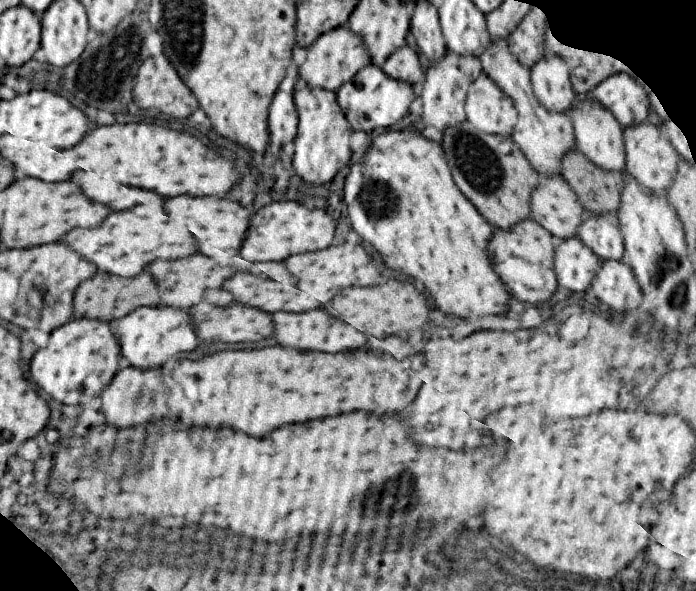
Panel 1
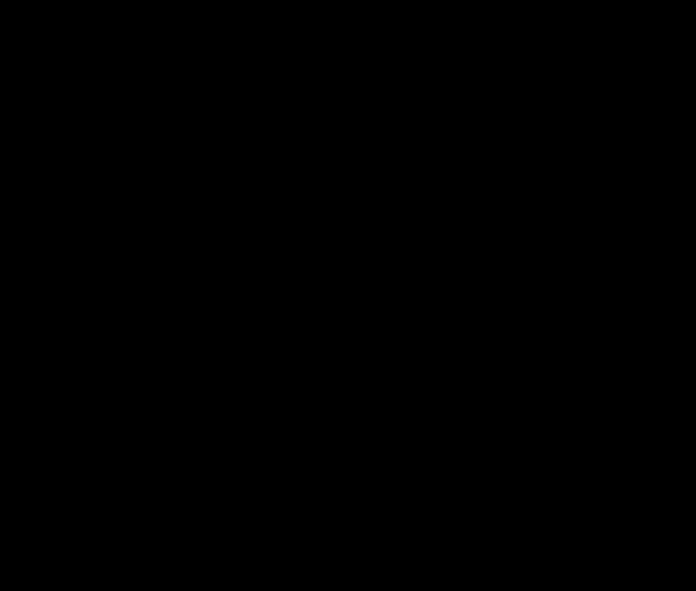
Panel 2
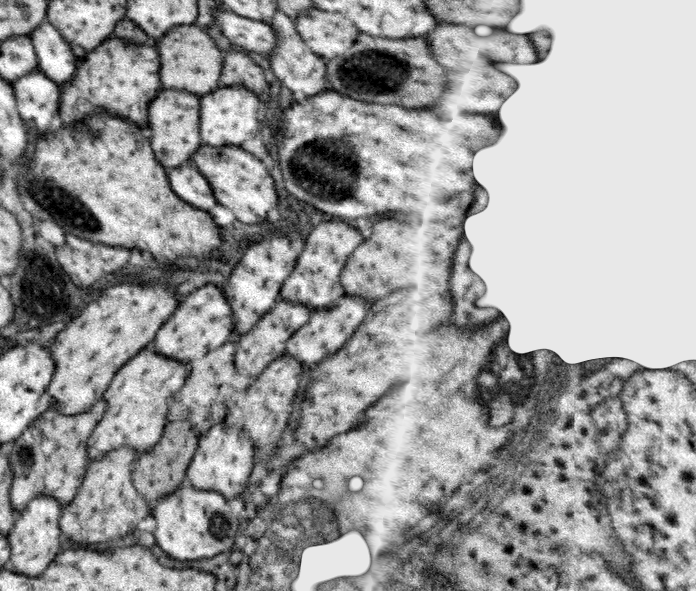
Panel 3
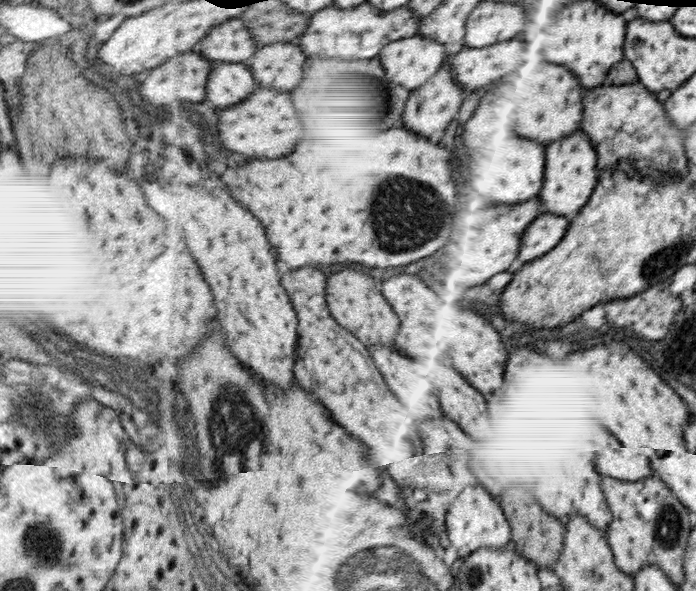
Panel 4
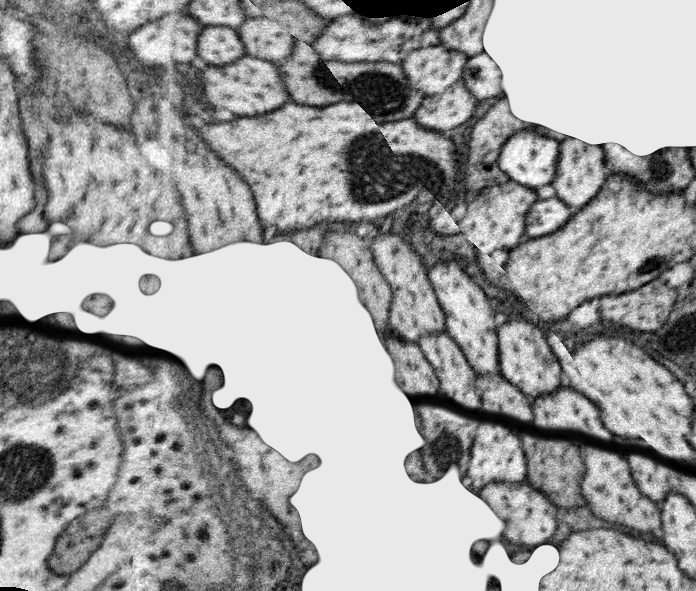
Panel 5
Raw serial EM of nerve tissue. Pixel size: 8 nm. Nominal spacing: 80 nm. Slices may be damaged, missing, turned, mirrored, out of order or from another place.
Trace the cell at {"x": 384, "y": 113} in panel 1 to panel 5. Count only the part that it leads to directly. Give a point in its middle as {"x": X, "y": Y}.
{"x": 528, "y": 158}

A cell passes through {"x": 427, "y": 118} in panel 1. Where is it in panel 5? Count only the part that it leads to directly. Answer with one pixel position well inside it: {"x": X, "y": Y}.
{"x": 455, "y": 106}

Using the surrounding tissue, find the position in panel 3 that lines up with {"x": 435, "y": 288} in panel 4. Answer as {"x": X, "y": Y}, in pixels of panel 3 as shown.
{"x": 302, "y": 239}

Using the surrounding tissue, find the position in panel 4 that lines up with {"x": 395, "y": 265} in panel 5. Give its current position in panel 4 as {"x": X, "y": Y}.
{"x": 411, "y": 308}

